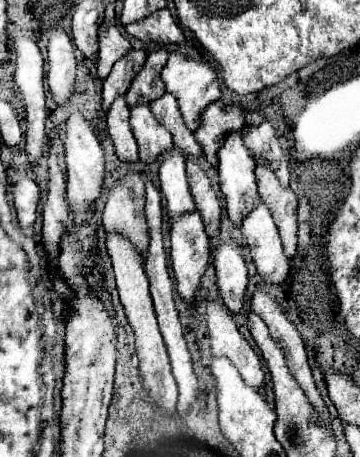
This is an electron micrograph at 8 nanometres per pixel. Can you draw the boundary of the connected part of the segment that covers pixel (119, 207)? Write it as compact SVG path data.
M140 175L120 177L118 185L110 189L102 223L106 233L128 237L144 261L144 249L148 249L148 225L144 225L144 181Z

